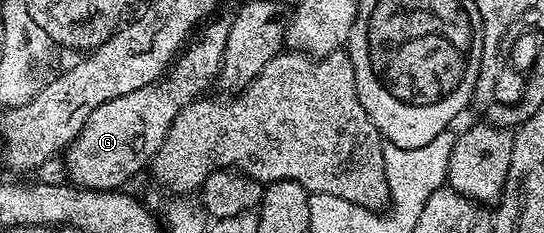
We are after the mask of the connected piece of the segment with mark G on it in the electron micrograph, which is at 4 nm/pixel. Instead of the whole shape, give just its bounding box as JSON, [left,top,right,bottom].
[64,21,228,190]

